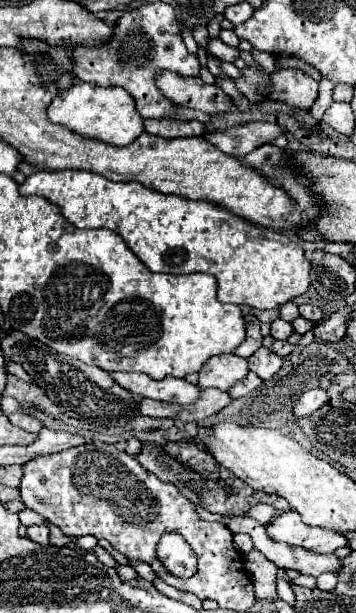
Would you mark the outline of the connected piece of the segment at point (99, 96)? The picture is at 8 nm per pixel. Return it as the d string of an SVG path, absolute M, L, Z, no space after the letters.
M75 83L73 89L57 95L47 107L47 119L55 125L63 125L77 135L85 135L89 139L103 141L107 145L129 145L143 133L143 119L133 109L133 97L125 89L103 89L93 83Z

